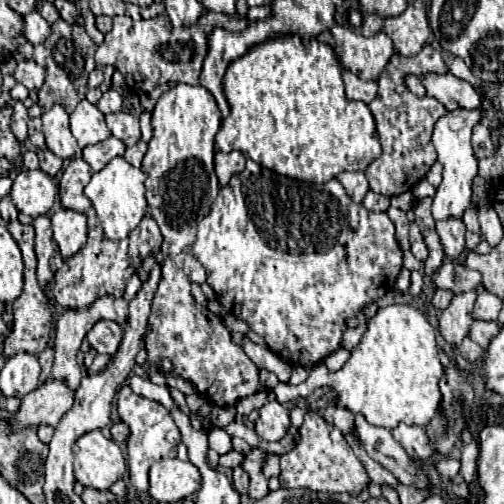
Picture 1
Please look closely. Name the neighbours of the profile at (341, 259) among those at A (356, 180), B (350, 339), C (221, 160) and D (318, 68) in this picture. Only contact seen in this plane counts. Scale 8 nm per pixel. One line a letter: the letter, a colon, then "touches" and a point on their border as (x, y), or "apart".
A: touches (346, 193)
B: touches (342, 337)
C: touches (235, 174)
D: touches (286, 175)

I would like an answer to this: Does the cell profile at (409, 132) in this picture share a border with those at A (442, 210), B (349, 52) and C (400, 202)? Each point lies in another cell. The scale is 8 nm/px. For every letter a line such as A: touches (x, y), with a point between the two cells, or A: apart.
A: touches (431, 136)
B: touches (385, 67)
C: touches (400, 193)

